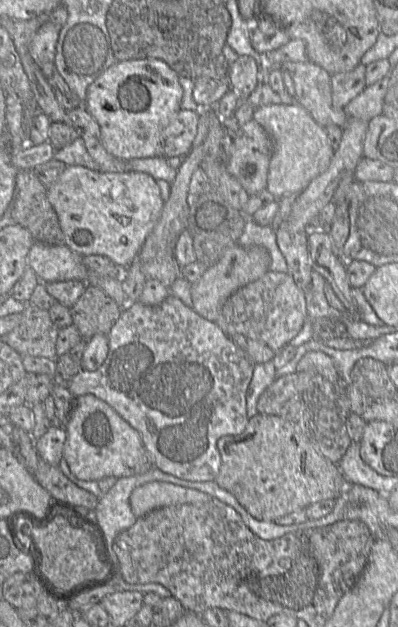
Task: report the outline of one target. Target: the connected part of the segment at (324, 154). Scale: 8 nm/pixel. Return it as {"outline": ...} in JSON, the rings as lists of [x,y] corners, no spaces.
{"outline":[[[299,104],[265,105],[255,110],[252,119],[264,128],[273,141],[274,152],[269,164],[267,190],[276,200],[286,195],[300,194],[314,178],[328,168],[335,150],[329,142],[326,130]]]}

